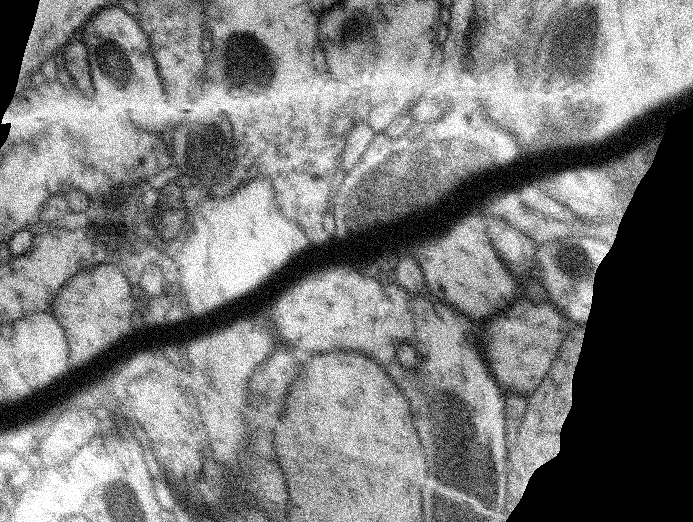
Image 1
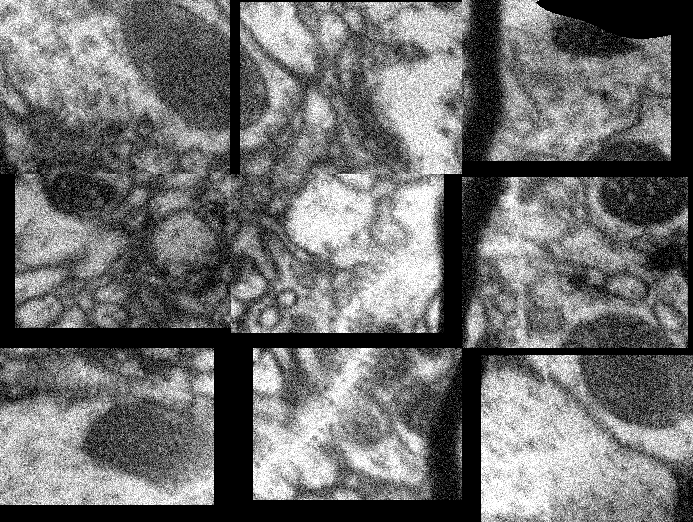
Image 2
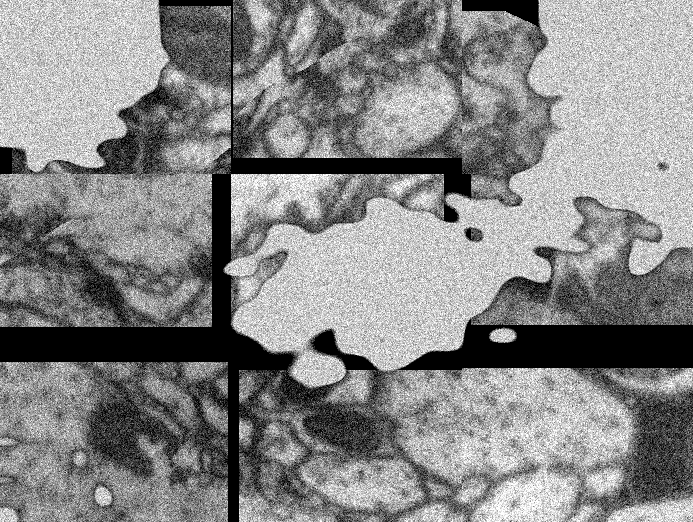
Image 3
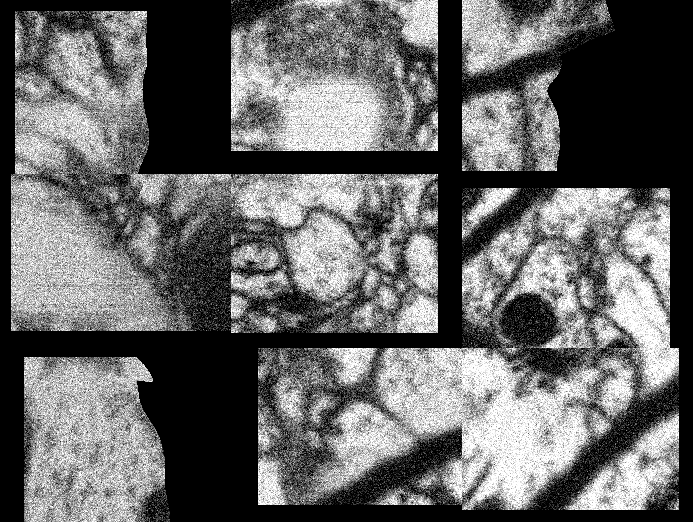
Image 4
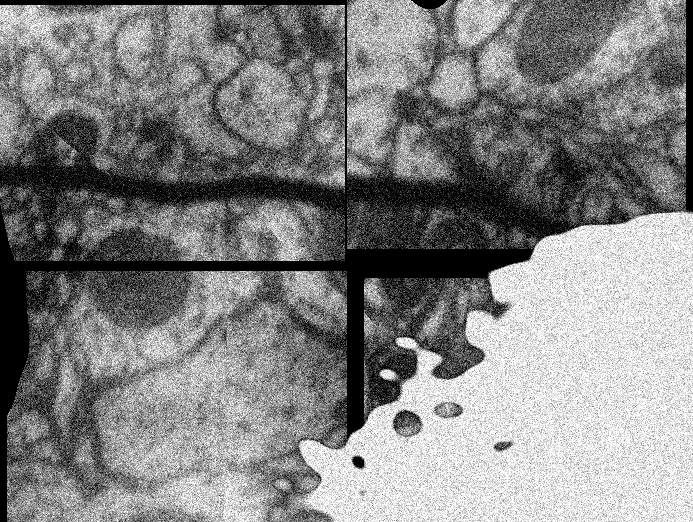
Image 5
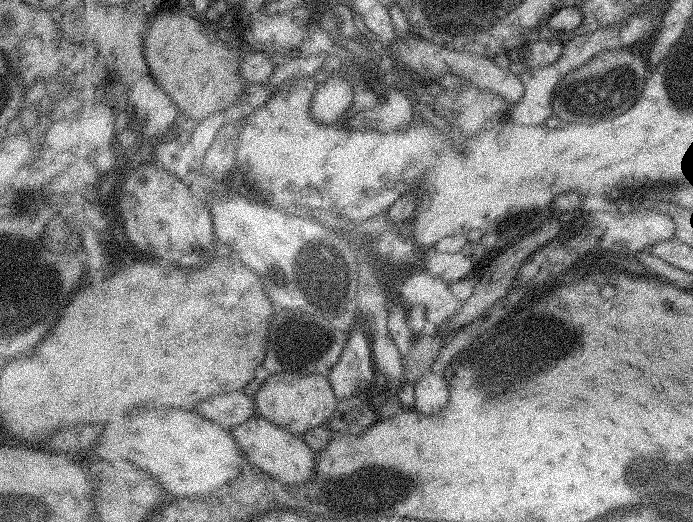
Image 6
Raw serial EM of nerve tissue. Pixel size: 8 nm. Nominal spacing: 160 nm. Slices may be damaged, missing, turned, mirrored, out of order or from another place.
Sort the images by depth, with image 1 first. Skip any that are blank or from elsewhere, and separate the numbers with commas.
1, 4, 5, 2, 6, 3

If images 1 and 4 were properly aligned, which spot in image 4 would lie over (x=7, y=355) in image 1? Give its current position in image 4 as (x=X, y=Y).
(x=254, y=187)

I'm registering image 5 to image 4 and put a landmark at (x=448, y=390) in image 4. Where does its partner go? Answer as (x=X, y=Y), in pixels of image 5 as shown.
(x=274, y=397)

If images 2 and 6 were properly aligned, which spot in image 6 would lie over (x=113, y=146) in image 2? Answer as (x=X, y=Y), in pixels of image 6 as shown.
(x=565, y=37)

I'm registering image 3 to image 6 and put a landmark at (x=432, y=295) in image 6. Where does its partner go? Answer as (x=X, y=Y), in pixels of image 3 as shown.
(x=189, y=370)

